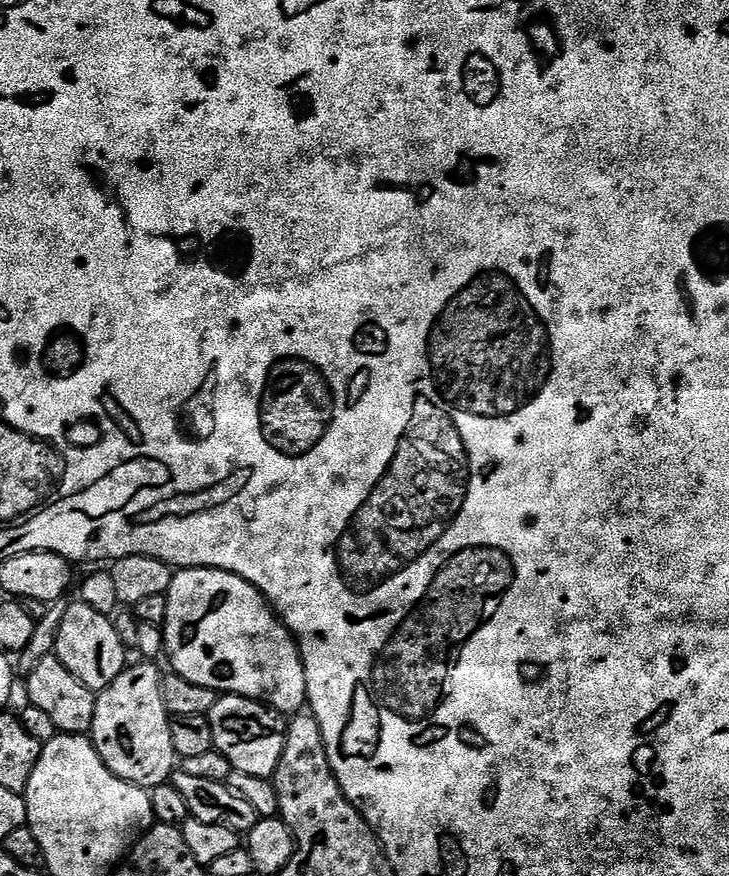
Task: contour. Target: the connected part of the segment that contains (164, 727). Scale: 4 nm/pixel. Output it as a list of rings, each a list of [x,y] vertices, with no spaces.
[[[139,662],[133,666],[125,667],[122,674],[118,674],[118,678],[114,678],[114,682],[110,682],[110,686],[106,686],[101,692],[95,693],[96,705],[94,706],[94,722],[92,723],[92,730],[90,739],[94,747],[98,750],[98,754],[102,758],[102,762],[106,762],[108,769],[115,774],[118,778],[122,778],[131,784],[137,784],[139,788],[153,789],[160,784],[167,784],[171,781],[173,773],[178,768],[178,757],[174,748],[174,734],[172,733],[173,717],[168,711],[166,702],[164,701],[164,676],[160,672],[159,663],[156,662]]]

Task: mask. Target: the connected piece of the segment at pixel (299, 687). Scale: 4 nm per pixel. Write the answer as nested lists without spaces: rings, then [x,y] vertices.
[[[182,568],[173,575],[168,591],[168,605],[166,606],[166,618],[162,625],[164,631],[164,652],[166,659],[172,663],[171,671],[177,676],[186,678],[186,682],[194,682],[194,686],[206,686],[217,694],[231,694],[245,696],[248,700],[258,700],[261,704],[267,704],[281,714],[296,714],[307,705],[308,690],[306,670],[300,657],[300,645],[288,631],[288,627],[280,621],[279,616],[272,611],[272,605],[261,592],[250,582],[246,582],[241,576],[235,576],[232,572],[223,572],[217,568]]]

